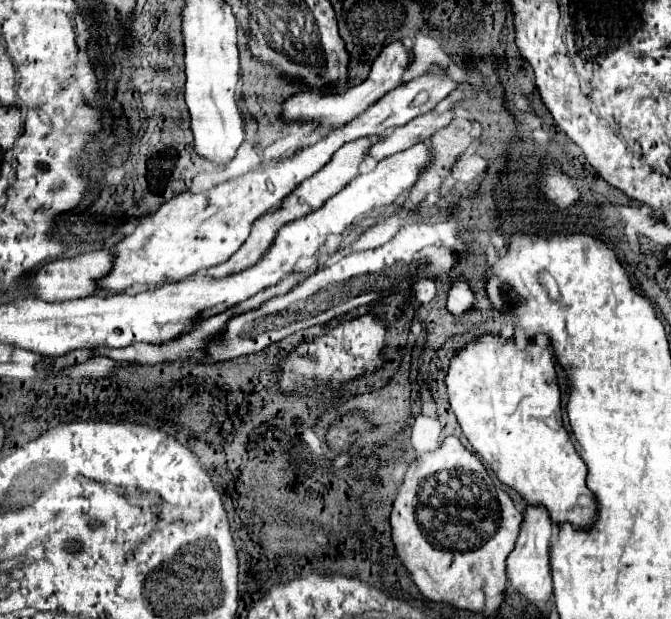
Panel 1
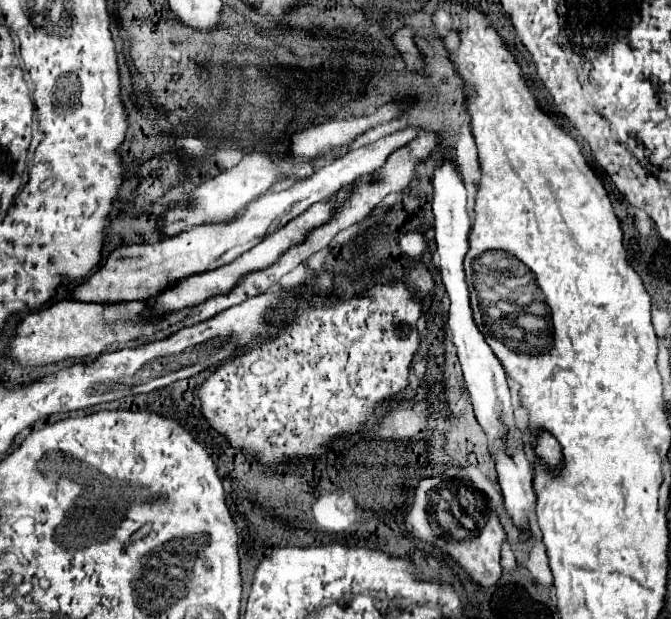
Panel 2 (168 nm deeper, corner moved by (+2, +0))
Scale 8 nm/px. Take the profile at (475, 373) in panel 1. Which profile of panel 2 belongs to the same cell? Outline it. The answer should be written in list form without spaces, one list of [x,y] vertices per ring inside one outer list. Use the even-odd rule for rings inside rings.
[[[540,433],[538,445],[536,445],[536,453],[544,461],[550,461],[550,465],[558,465],[558,461],[562,461],[562,455],[560,455],[560,449],[558,449],[558,441],[548,437],[548,433]]]

